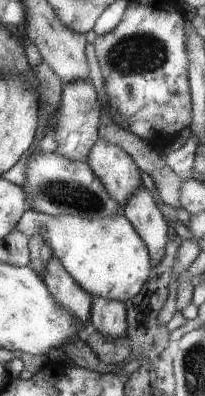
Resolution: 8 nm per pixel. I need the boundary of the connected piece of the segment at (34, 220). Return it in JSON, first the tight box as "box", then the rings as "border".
{"box":[16,208,152,303],"border":[[[30,208],[21,216],[16,230],[27,238],[34,235],[47,238],[52,254],[91,296],[125,303],[142,292],[152,273],[149,250],[123,214],[107,217],[50,216]]]}

